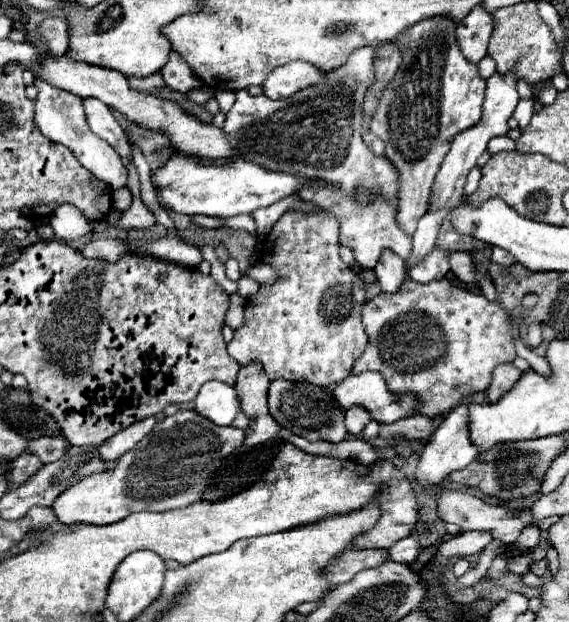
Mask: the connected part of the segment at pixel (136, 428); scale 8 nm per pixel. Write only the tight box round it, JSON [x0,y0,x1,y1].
[99,418,155,460]

